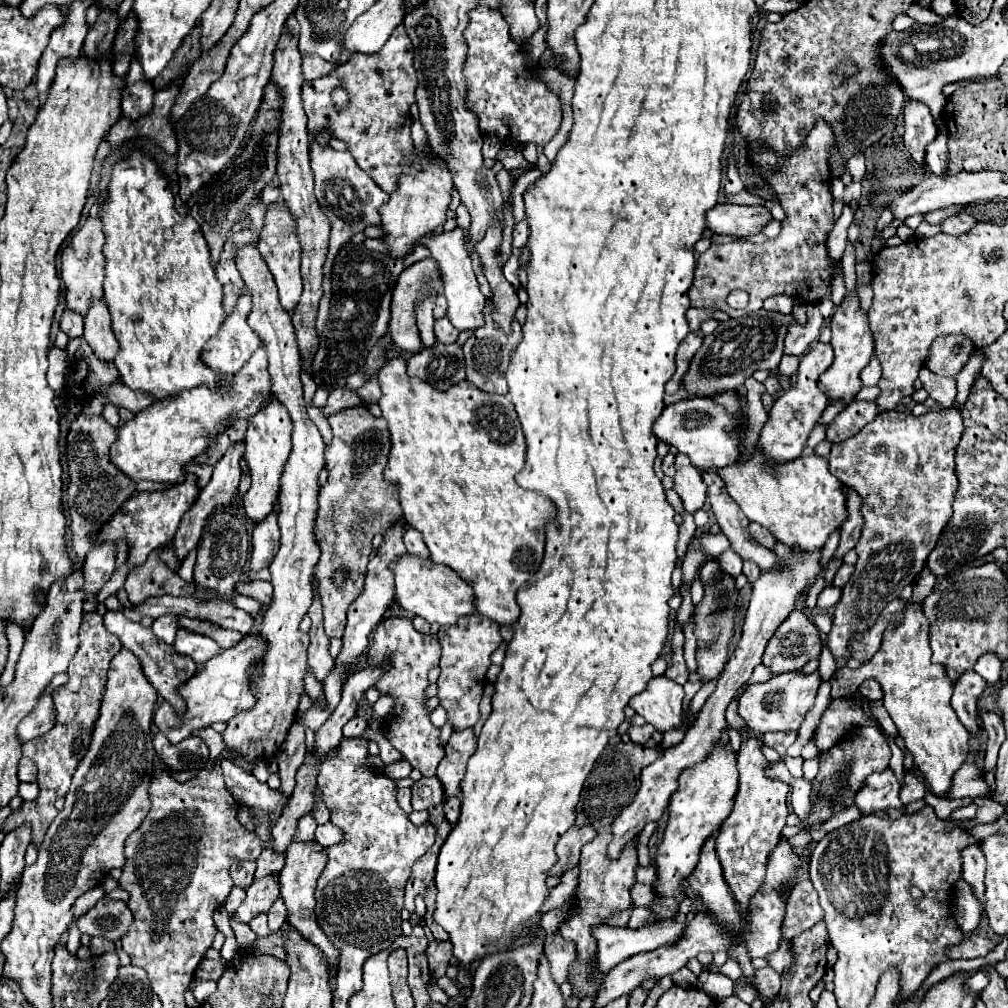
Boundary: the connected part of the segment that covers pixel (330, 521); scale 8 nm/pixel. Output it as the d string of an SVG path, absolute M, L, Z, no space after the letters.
M352 406L328 416L334 438L326 448L326 464L330 470L328 482L320 490L316 532L320 540L320 562L316 580L324 606L324 630L328 636L342 636L346 626L346 610L362 592L362 578L368 564L372 536L382 534L386 526L402 516L398 486L384 480L384 468L390 452L388 422L372 416L368 406Z

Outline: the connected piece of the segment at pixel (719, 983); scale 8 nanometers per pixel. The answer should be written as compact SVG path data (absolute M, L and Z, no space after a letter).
M717 973L708 977L706 983L702 986L702 990L712 999L720 1000L720 998L726 998L726 996L734 994L734 984L728 976Z

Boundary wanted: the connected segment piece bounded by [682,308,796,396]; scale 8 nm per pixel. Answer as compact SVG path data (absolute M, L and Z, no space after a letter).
M760 308L744 318L730 318L722 336L706 336L700 350L692 356L690 368L682 378L688 396L712 396L724 390L742 390L746 378L756 370L776 370L784 354L784 338L788 328L796 324L794 314L770 312Z

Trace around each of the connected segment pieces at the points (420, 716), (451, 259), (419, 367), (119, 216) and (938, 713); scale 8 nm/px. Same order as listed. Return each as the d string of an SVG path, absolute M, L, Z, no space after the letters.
M390 616L374 630L374 638L368 650L368 664L380 664L386 656L390 656L392 670L384 674L382 680L376 682L376 688L382 694L392 694L396 698L394 708L388 712L384 726L390 732L392 746L402 754L404 760L412 764L412 768L420 770L422 776L434 776L436 766L444 756L444 748L438 742L440 730L430 724L430 710L424 708L424 690L428 686L428 672L438 666L440 646L436 634L420 634L414 630L412 622L402 616Z
M454 228L450 232L444 234L432 234L426 236L422 240L422 244L426 244L432 252L434 258L438 258L440 264L440 272L442 272L442 280L444 280L444 296L448 300L448 320L454 322L454 326L458 330L476 330L480 326L484 326L484 304L486 304L486 296L478 290L478 280L476 274L472 270L472 262L470 262L470 254L464 248L464 232L460 228Z
M434 344L408 358L408 376L432 384L436 390L446 390L464 380L462 348L458 344Z
M132 152L128 160L114 166L100 218L106 232L104 296L112 316L112 330L120 344L114 358L120 380L132 390L150 394L154 400L176 396L194 386L210 386L210 390L218 390L220 372L202 362L202 350L224 322L222 286L214 278L208 246L198 230L198 222L176 212L166 176L162 176L158 166L142 152Z
M906 606L906 616L902 620L900 626L890 626L884 634L884 642L882 648L878 650L878 654L864 666L852 670L852 668L840 668L836 670L834 678L832 678L832 700L838 696L846 696L858 691L860 685L868 678L876 678L882 684L884 690L884 706L890 714L890 718L894 720L894 724L898 726L900 736L906 742L908 752L914 758L914 766L918 770L918 774L922 776L922 780L926 782L928 790L936 796L946 796L946 792L950 790L950 782L952 776L956 774L956 770L964 764L966 754L968 754L968 740L970 734L966 732L966 728L958 722L958 716L954 714L952 706L950 706L950 698L952 698L952 680L946 676L946 672L942 670L942 666L932 664L930 660L932 650L928 644L928 620L922 614L920 606Z

